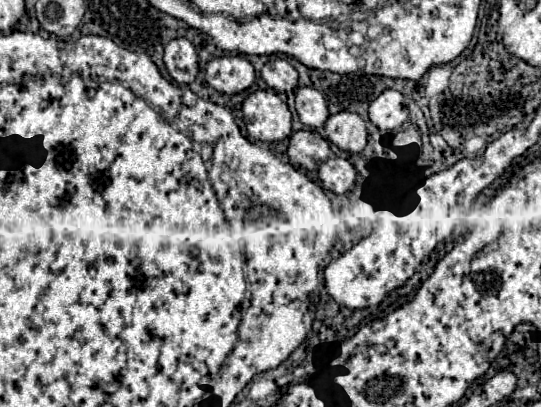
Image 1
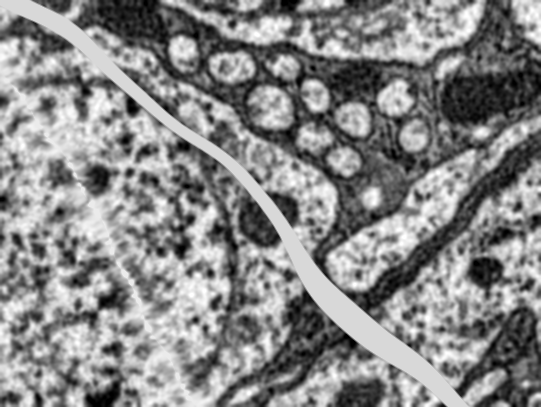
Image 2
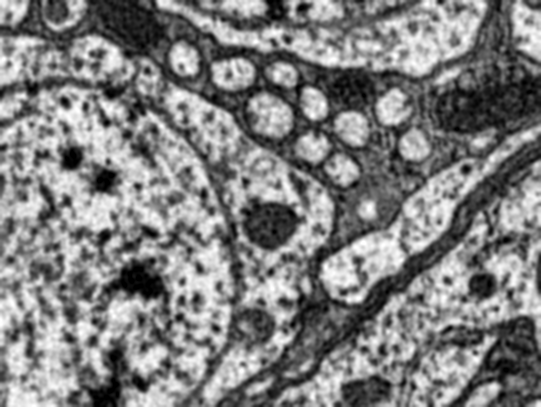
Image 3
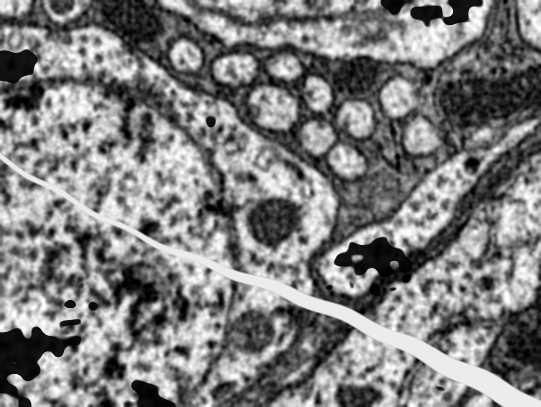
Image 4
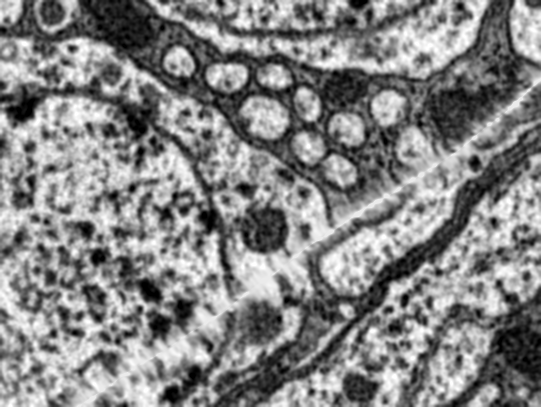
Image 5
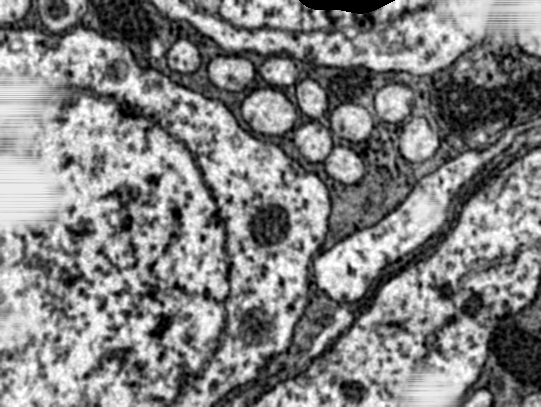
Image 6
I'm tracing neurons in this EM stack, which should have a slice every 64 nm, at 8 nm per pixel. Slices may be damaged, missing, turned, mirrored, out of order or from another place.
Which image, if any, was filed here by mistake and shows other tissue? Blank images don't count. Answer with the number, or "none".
none

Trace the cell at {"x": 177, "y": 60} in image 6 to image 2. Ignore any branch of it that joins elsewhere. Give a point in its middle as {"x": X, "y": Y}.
{"x": 183, "y": 50}

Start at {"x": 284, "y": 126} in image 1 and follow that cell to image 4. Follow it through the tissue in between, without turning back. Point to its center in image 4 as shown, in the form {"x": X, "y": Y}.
{"x": 274, "y": 109}

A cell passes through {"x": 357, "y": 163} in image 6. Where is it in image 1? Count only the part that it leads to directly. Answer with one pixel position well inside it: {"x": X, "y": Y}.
{"x": 337, "y": 175}

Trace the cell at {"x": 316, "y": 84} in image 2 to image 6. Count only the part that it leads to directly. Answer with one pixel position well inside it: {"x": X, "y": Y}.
{"x": 312, "y": 100}

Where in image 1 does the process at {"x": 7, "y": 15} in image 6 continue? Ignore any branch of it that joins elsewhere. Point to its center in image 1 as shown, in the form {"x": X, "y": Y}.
{"x": 5, "y": 4}

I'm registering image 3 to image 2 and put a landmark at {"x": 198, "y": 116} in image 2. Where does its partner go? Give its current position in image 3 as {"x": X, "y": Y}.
{"x": 198, "y": 124}

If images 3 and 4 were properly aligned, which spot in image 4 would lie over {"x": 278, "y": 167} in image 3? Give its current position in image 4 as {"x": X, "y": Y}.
{"x": 282, "y": 160}

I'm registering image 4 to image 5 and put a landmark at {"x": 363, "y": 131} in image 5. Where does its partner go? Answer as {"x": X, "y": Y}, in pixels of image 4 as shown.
{"x": 372, "y": 119}

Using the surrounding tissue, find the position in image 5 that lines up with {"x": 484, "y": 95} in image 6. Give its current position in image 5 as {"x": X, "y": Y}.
{"x": 479, "y": 99}

